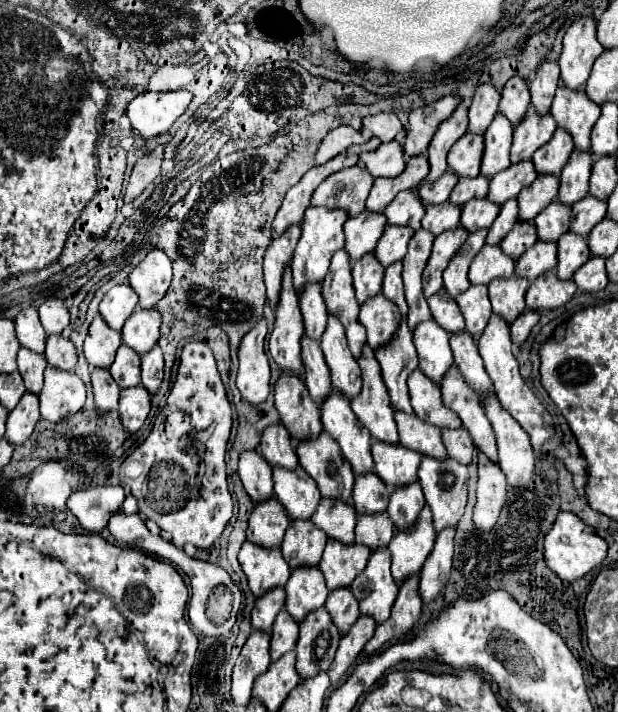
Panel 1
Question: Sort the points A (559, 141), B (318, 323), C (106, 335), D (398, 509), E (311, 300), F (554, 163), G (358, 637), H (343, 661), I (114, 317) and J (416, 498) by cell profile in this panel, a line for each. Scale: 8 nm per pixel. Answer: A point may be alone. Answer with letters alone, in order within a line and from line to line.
A F
B E
C
D J
G H
I

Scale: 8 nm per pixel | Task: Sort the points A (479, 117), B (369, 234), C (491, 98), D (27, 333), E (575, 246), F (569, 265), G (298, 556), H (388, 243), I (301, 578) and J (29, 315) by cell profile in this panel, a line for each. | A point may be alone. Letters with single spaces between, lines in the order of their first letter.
A C
B
D J
E F
G
H
I

